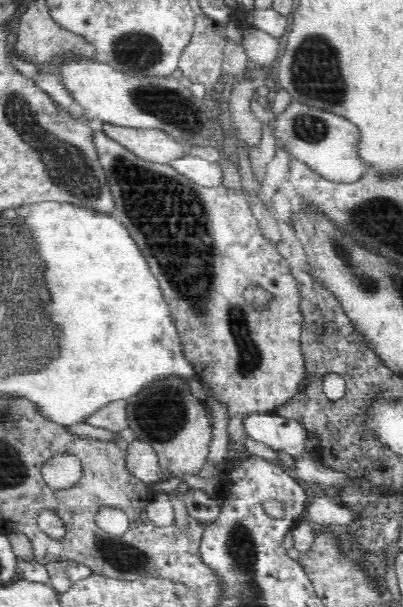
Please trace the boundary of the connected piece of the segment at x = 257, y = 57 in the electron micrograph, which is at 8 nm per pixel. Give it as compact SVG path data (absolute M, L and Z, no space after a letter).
M253 27L245 28L242 35L242 45L251 64L271 66L279 55L279 39Z

